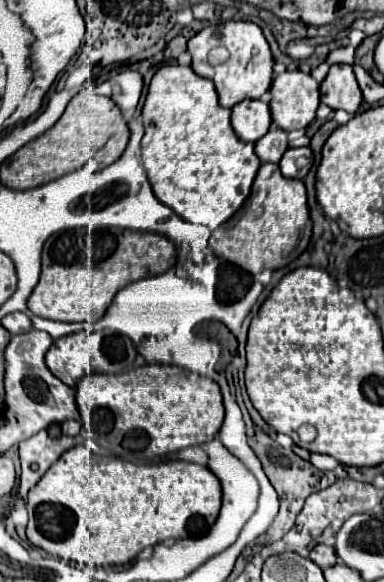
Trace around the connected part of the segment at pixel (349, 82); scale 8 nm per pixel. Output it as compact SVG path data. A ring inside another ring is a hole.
M333 64L327 78L321 82L321 102L333 110L355 114L363 102L359 84L349 64Z

